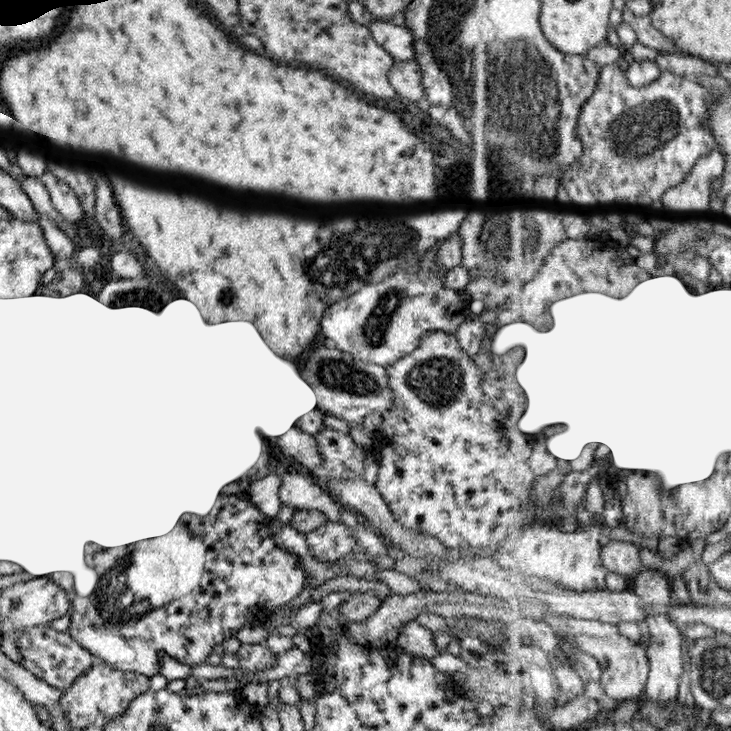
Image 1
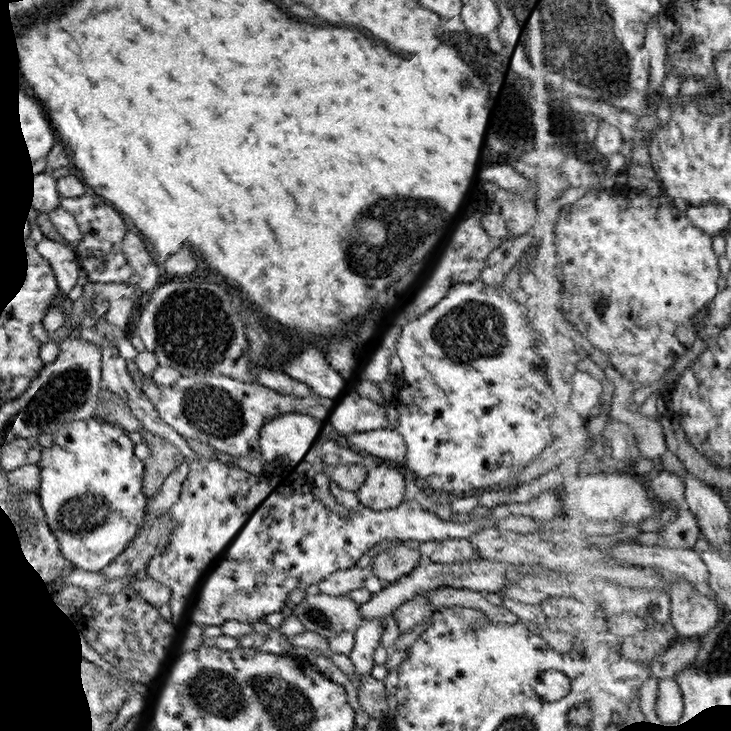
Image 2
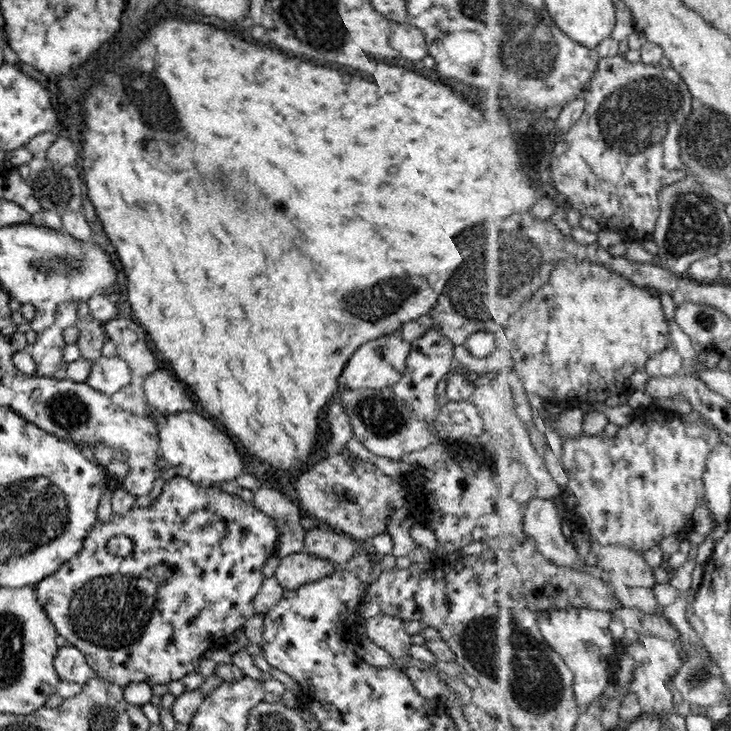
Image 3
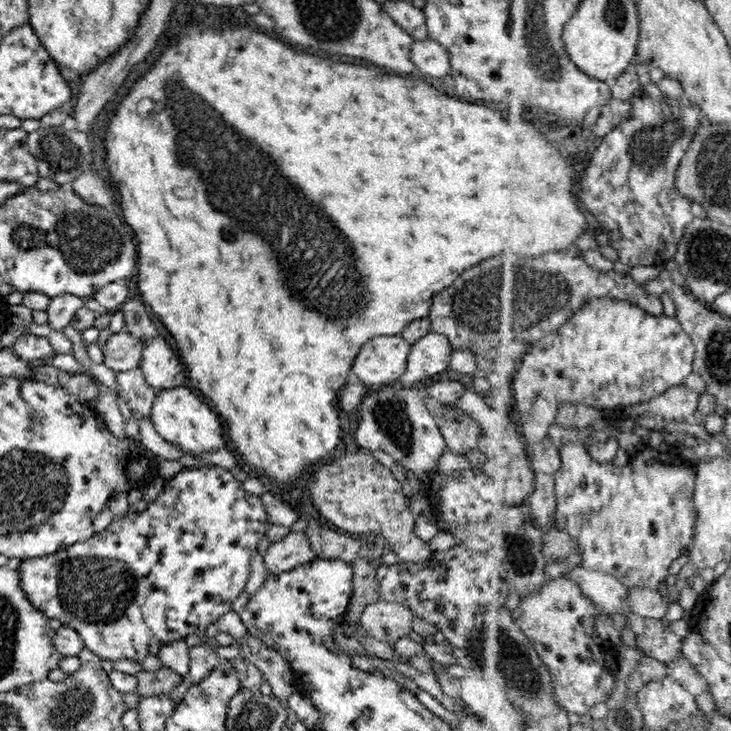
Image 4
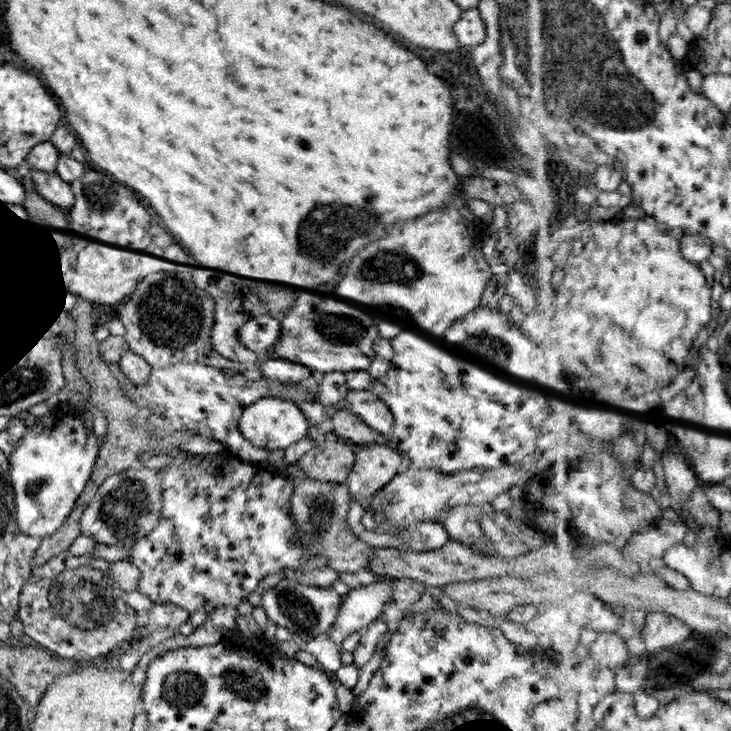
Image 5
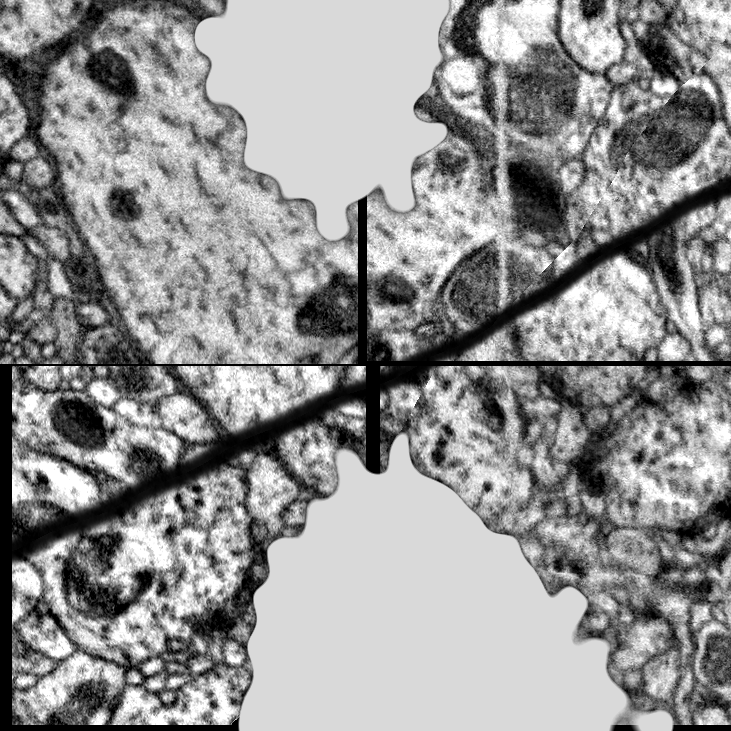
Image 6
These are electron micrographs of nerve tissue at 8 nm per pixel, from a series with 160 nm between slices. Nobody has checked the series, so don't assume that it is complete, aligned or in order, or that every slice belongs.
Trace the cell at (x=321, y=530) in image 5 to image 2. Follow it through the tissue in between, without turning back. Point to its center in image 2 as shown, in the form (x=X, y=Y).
(x=389, y=566)

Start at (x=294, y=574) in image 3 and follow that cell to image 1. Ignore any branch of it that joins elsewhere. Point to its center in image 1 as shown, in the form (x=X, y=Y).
(x=330, y=542)

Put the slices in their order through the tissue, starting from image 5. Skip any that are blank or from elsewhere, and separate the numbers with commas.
5, 2, 1, 6, 3, 4

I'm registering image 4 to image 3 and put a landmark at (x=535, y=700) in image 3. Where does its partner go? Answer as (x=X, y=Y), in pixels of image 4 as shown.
(x=520, y=700)

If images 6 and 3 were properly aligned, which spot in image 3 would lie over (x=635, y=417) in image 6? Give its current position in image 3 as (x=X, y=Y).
(x=614, y=430)

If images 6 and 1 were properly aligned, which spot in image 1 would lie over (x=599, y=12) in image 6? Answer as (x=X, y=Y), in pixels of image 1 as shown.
(x=580, y=2)

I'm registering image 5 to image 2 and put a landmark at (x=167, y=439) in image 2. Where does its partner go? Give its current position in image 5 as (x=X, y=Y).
(x=139, y=416)

